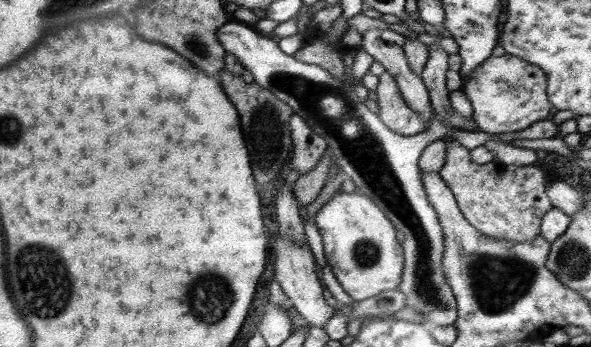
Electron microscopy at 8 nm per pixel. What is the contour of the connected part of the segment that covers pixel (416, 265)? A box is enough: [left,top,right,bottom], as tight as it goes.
[216,19,558,327]

